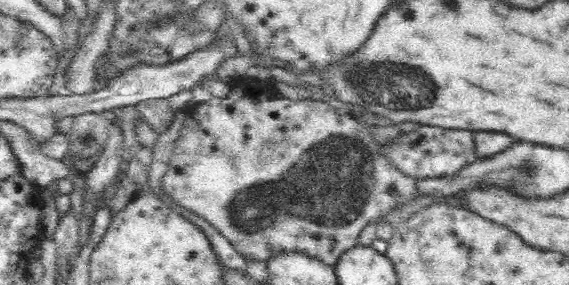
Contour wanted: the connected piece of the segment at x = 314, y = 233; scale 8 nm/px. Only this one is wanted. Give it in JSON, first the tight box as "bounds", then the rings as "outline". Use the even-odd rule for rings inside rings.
{"bounds":[161,72,415,266],"outline":[[[248,72],[246,74],[243,74],[241,77],[235,79],[232,83],[229,83],[230,90],[229,92],[222,97],[214,97],[211,98],[211,100],[202,102],[195,108],[195,112],[191,112],[191,116],[185,117],[183,126],[179,133],[179,138],[176,141],[173,155],[170,157],[170,162],[168,166],[168,171],[163,177],[163,184],[161,189],[161,194],[167,194],[169,197],[171,197],[177,204],[180,204],[183,206],[183,208],[193,211],[198,216],[203,217],[206,219],[209,223],[211,223],[227,240],[235,246],[235,248],[244,256],[250,256],[251,258],[255,258],[255,260],[261,260],[264,261],[273,251],[279,251],[279,250],[287,250],[287,251],[299,251],[299,252],[305,252],[311,256],[316,256],[318,259],[322,259],[324,263],[327,263],[328,265],[333,266],[335,264],[336,258],[342,253],[345,252],[348,248],[354,247],[358,244],[358,238],[359,234],[361,234],[363,226],[367,224],[369,220],[375,220],[378,216],[381,216],[382,214],[385,214],[389,208],[392,206],[395,206],[397,203],[402,203],[403,201],[406,201],[407,199],[410,199],[413,194],[413,189],[415,189],[415,180],[414,177],[411,175],[405,173],[403,169],[400,169],[397,166],[397,163],[385,153],[384,149],[382,148],[382,145],[377,143],[377,140],[375,140],[375,136],[373,136],[373,132],[371,132],[371,128],[368,124],[366,124],[364,121],[360,120],[357,116],[349,113],[349,112],[341,112],[339,110],[336,110],[331,105],[328,105],[327,103],[323,103],[321,101],[313,100],[313,99],[304,99],[301,100],[301,98],[286,98],[281,96],[278,93],[278,90],[274,87],[272,87],[271,83],[269,81],[259,81],[258,79],[255,79],[252,77],[251,72]]]}

